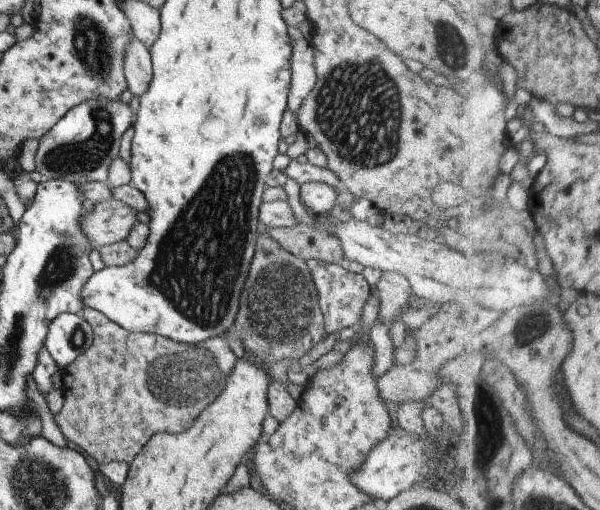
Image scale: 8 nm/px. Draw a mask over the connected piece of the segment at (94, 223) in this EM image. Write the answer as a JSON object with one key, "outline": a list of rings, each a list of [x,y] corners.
{"outline":[[[110,199],[96,203],[90,214],[82,214],[80,218],[80,227],[85,240],[89,242],[91,249],[99,248],[103,245],[110,245],[119,241],[125,241],[126,236],[130,233],[132,225],[137,223],[135,217],[136,210],[128,204],[117,199]]]}

